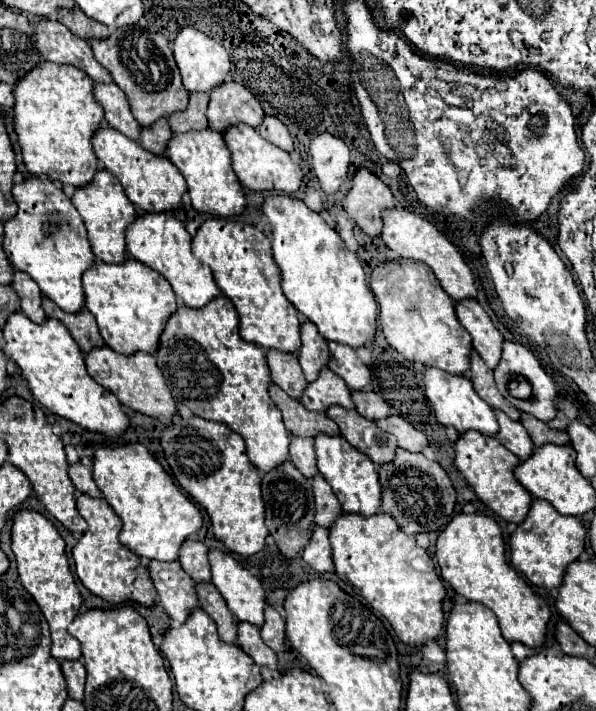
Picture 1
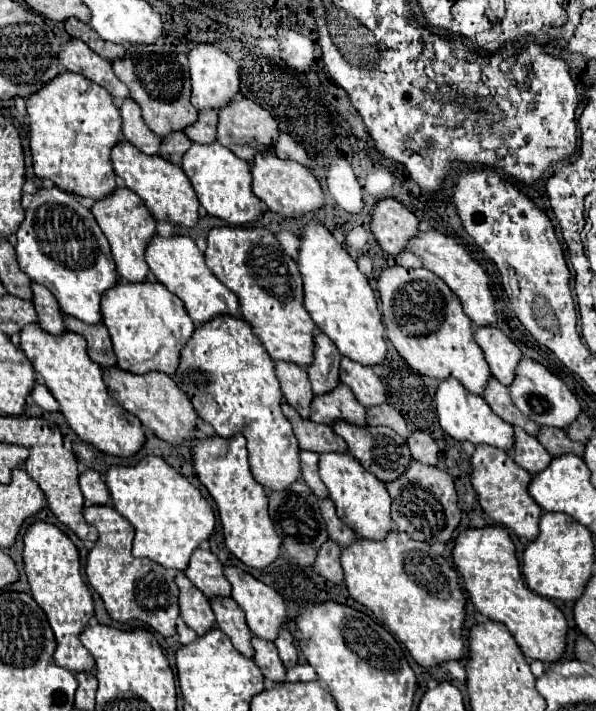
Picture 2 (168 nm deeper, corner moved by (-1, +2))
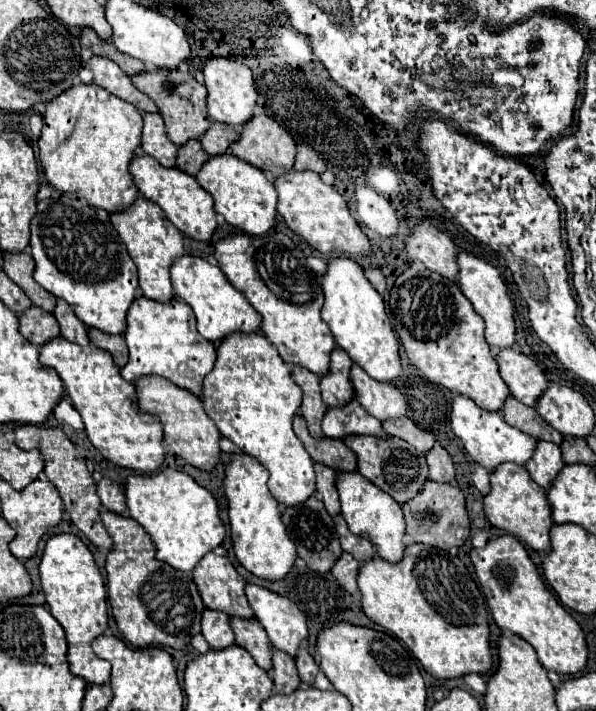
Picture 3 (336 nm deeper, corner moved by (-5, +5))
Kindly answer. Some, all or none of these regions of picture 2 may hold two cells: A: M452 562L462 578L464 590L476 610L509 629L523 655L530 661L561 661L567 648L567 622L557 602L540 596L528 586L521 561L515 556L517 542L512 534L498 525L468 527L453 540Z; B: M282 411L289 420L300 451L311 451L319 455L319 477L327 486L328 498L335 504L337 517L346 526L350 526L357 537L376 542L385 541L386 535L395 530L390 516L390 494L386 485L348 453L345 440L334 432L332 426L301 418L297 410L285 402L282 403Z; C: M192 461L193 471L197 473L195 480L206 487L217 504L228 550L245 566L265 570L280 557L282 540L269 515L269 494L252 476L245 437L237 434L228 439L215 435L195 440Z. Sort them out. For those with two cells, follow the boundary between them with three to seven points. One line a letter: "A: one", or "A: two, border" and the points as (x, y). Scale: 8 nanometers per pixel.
A: one
B: two, border (347, 452), (330, 451), (319, 455)
C: one

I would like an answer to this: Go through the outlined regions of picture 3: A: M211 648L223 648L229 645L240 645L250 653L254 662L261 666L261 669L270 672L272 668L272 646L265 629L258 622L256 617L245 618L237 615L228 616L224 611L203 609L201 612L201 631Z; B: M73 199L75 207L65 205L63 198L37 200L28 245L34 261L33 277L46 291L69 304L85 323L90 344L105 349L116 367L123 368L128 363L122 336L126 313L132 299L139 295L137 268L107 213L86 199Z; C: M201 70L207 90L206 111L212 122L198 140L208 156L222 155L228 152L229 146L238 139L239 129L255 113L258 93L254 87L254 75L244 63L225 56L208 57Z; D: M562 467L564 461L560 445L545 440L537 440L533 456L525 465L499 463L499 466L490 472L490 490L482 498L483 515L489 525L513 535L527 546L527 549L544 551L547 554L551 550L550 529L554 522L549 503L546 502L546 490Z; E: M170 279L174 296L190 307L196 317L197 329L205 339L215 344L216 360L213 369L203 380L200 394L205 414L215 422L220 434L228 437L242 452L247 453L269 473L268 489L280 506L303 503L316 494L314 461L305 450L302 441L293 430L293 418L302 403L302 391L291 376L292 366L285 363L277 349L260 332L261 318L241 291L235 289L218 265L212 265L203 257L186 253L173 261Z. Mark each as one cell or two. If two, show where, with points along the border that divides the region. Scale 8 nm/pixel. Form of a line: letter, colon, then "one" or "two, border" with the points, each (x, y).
A: two, border (230, 616), (230, 629), (234, 634), (234, 641), (236, 643)
B: two, border (87, 328), (94, 326), (106, 333), (121, 334)
C: two, border (212, 120), (228, 122), (239, 128)
D: two, border (524, 465), (527, 473), (546, 489)
E: two, border (259, 332), (233, 331), (223, 336), (215, 344)

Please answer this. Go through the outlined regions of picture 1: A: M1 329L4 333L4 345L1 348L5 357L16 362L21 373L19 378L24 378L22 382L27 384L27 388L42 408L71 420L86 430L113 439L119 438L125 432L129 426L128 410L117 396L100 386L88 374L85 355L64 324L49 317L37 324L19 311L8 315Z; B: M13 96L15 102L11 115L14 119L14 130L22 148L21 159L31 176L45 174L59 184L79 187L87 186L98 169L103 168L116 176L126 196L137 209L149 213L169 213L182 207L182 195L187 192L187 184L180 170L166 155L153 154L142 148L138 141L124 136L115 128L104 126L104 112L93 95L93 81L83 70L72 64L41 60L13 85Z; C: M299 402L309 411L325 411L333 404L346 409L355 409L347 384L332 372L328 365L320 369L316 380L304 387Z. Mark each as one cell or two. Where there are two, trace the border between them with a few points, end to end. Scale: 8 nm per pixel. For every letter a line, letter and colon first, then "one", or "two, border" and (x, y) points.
A: one
B: two, border (103, 126), (99, 127), (89, 139), (100, 167)
C: one

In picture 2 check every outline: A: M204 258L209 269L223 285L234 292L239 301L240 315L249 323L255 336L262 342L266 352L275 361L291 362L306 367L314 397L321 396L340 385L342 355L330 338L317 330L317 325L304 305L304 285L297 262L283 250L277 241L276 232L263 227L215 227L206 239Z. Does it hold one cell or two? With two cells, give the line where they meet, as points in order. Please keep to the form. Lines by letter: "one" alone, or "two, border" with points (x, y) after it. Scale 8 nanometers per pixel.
A: two, border (317, 330), (313, 334), (313, 359), (306, 367)

